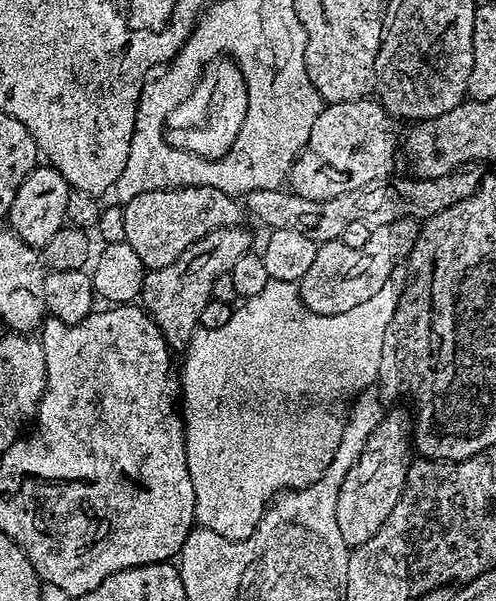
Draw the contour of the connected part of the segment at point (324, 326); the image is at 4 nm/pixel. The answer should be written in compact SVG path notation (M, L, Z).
M397 265L387 276L387 284L366 300L363 304L351 308L351 312L339 312L335 316L323 316L308 310L301 302L301 294L296 282L274 282L270 280L267 288L259 292L259 296L244 299L234 309L231 320L223 324L223 328L203 330L198 328L188 348L183 351L185 367L179 370L179 406L183 411L185 424L185 452L187 454L187 472L191 474L191 488L195 488L195 522L200 529L210 530L226 538L228 542L242 542L259 524L259 520L269 509L270 502L282 492L302 490L307 484L319 480L325 469L331 464L335 452L341 443L343 428L347 417L347 404L362 390L377 382L379 372L379 356L383 352L383 336L387 332L387 324L391 324L391 316L395 316L395 308L405 290L407 270L404 265Z

